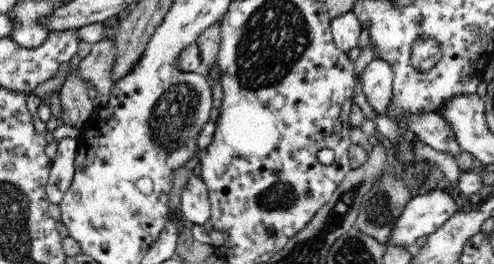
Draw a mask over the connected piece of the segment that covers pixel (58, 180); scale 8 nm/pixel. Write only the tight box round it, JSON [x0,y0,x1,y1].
[47,136,76,204]

